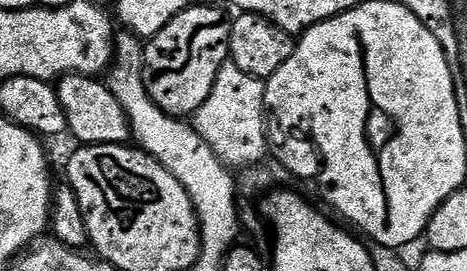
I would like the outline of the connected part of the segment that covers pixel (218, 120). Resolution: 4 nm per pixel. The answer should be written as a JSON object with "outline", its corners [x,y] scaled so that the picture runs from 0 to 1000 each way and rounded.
{"outline":[[[490,221],[467,266],[467,295],[458,295],[458,325],[450,325],[441,384],[433,384],[433,399],[424,399],[418,413],[420,483],[490,620],[507,620],[505,613],[540,620],[567,579],[563,576],[565,524],[570,539],[565,321],[567,306],[559,292],[527,280],[518,251],[510,251]]]}

